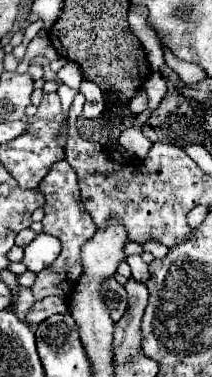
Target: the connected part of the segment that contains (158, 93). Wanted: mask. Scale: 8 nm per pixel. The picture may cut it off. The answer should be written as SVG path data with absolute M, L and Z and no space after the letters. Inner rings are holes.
M153 72L149 78L147 78L147 84L143 86L147 96L149 96L149 110L153 110L161 98L165 96L167 92L167 84L165 84L165 78L159 74L159 72Z

